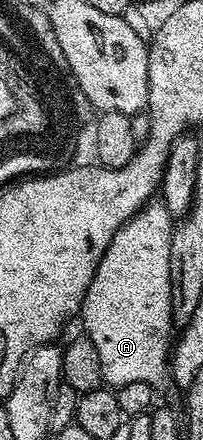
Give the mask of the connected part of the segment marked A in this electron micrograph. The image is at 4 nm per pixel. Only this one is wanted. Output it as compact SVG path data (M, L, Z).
M160 200L150 201L113 237L109 249L97 265L97 271L93 273L79 314L80 317L85 317L84 333L93 341L99 352L101 372L110 387L120 388L132 382L157 384L164 374L166 377L167 359L171 354L169 325L174 325L175 322L173 285L169 282L169 257L174 225L174 215L170 214L165 203Z

